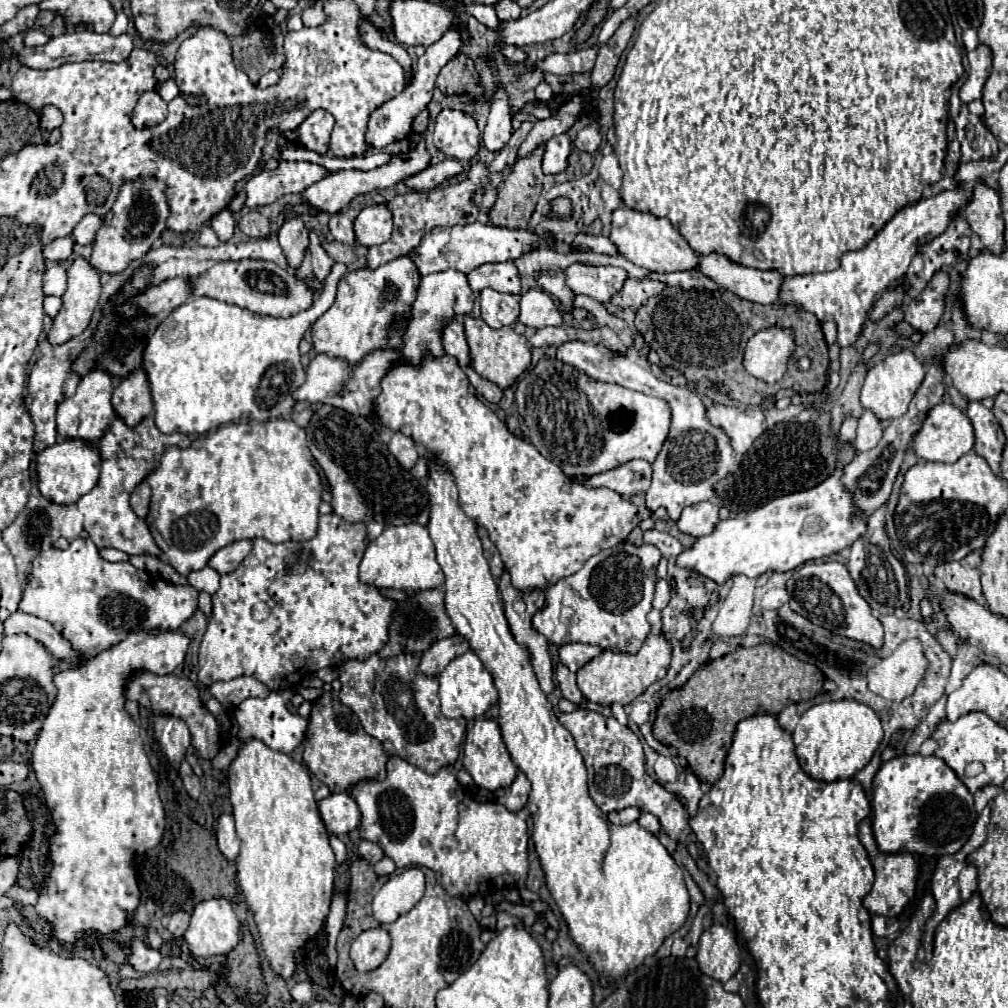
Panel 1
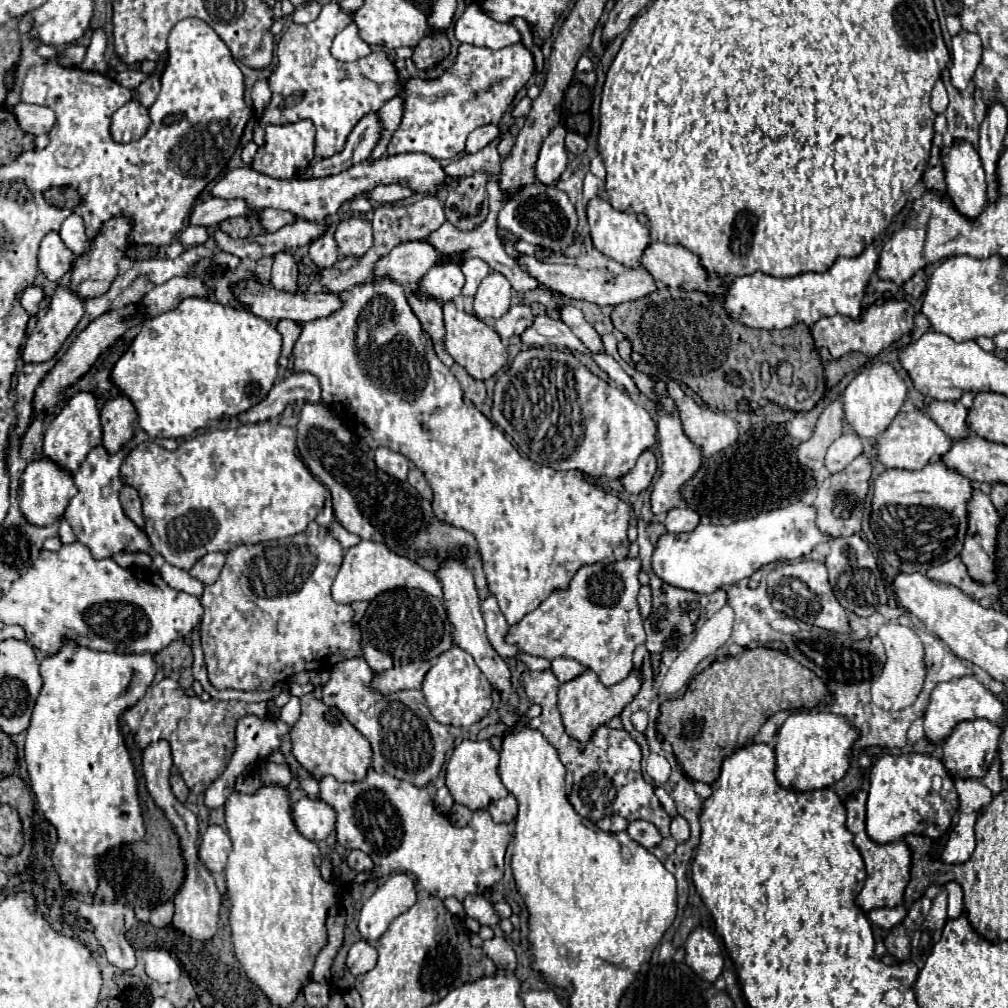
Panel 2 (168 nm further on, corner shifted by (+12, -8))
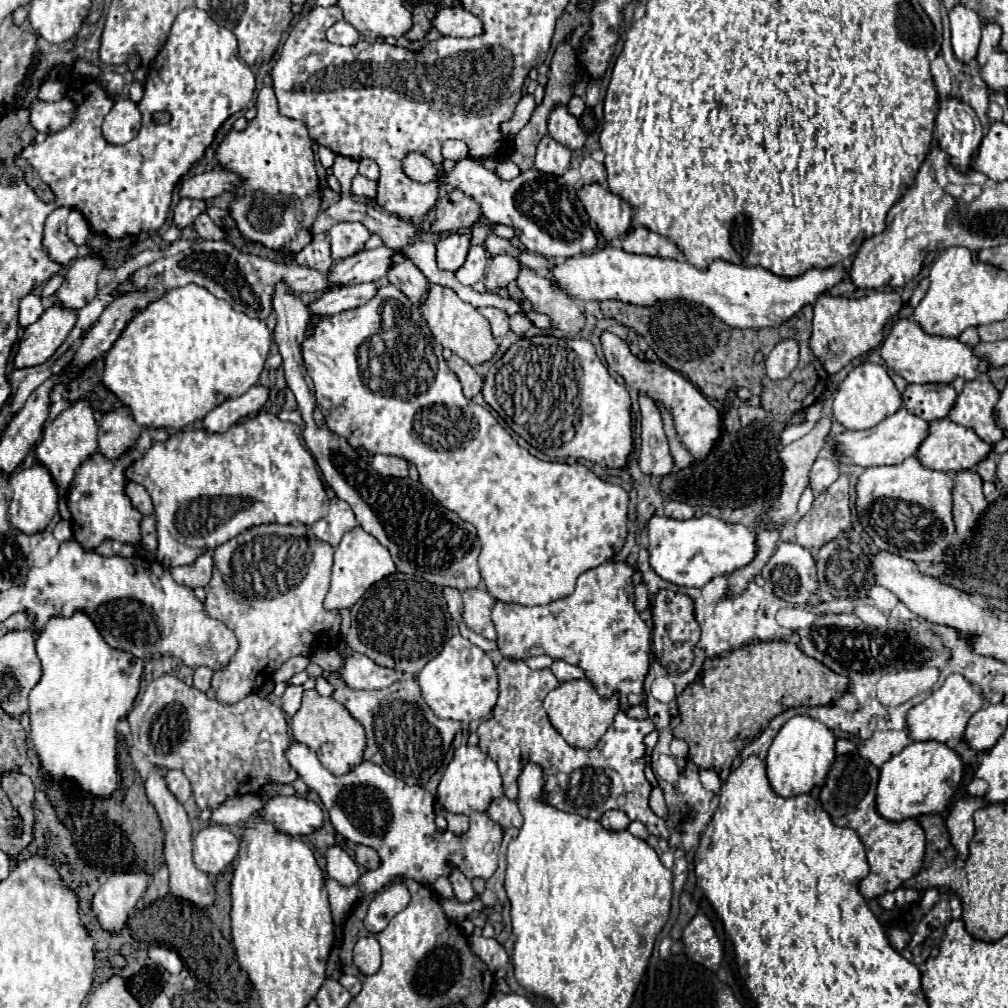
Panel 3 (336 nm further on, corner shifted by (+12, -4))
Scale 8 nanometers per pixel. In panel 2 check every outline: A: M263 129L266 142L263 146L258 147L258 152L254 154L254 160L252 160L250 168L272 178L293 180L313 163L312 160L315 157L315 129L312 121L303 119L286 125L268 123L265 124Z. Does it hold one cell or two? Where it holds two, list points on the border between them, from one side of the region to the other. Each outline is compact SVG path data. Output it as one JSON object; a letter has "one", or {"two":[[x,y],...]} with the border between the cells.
{"A":"one"}

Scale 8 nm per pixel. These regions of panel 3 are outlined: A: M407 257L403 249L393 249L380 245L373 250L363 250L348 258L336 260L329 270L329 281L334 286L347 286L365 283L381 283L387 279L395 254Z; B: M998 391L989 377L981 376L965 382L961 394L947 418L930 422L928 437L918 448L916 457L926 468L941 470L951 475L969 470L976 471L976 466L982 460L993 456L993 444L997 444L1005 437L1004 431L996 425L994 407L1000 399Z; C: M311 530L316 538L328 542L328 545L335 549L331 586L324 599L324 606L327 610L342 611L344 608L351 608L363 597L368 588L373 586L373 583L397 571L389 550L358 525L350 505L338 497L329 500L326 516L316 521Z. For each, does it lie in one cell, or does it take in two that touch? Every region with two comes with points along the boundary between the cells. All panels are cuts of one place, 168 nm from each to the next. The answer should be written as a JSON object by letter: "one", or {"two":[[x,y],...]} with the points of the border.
{"A":"one","B":{"two":[[947,418],[969,427],[979,437],[992,444]]},"C":{"two":[[358,526],[349,530],[340,539],[335,549]]}}

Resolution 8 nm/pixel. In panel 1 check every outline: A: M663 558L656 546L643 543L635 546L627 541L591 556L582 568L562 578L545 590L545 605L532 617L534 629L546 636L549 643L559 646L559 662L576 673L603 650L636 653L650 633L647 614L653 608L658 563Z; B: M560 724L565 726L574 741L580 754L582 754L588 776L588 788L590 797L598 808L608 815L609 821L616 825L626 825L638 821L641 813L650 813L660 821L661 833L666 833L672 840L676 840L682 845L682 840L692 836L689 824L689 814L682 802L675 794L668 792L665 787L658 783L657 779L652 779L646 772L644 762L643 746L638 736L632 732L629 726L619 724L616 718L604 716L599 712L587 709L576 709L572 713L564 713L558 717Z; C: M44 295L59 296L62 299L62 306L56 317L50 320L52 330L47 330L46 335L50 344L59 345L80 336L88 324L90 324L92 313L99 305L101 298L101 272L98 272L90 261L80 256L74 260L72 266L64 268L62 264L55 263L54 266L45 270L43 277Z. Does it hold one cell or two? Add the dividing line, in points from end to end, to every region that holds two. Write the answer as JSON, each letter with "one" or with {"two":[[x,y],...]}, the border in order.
{"A":{"two":[[559,647],[565,642],[580,641],[598,645],[603,649]]},"B":{"two":[[641,812],[635,806],[628,806],[612,810],[607,814]]},"C":{"two":[[67,269],[66,288],[61,297]]}}

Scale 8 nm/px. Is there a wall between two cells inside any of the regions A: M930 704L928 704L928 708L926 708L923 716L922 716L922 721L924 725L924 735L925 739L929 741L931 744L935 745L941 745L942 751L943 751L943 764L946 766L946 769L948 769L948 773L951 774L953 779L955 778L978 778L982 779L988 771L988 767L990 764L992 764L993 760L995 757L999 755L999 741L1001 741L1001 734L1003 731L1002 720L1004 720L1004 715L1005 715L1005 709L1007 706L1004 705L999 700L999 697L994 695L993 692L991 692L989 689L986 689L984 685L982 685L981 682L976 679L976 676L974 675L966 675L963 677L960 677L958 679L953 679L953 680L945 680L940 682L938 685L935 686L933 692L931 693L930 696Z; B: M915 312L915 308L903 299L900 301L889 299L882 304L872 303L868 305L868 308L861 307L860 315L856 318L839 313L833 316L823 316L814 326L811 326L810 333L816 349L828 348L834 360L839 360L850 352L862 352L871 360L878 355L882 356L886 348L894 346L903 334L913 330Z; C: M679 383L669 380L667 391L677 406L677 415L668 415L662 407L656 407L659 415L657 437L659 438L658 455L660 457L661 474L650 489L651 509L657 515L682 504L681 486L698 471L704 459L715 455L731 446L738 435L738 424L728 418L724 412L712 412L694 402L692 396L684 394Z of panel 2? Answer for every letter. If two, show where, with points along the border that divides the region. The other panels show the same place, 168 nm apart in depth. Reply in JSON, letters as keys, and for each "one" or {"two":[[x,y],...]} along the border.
{"A":{"two":[[999,723],[984,717],[960,721],[940,744]]},"B":"one","C":{"two":[[678,414],[683,433],[697,447],[704,458]]}}

